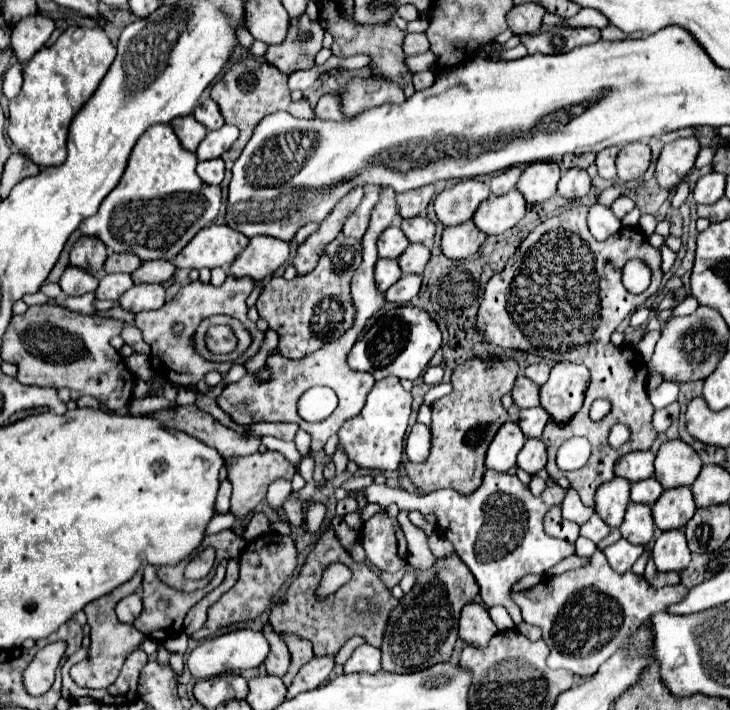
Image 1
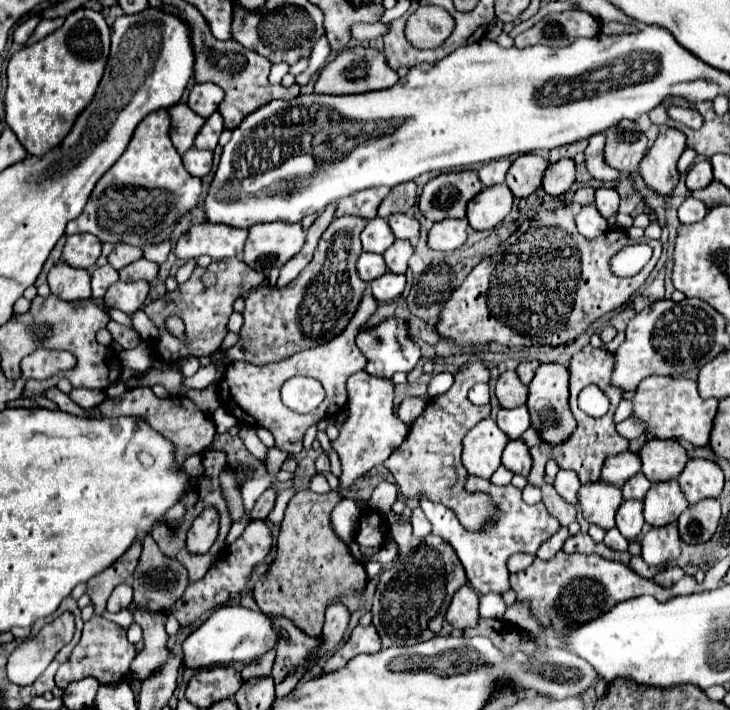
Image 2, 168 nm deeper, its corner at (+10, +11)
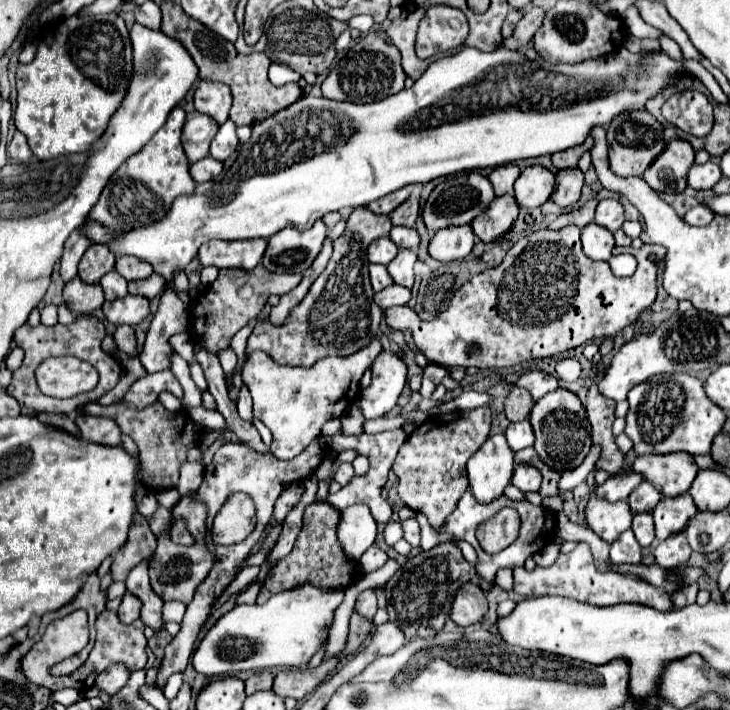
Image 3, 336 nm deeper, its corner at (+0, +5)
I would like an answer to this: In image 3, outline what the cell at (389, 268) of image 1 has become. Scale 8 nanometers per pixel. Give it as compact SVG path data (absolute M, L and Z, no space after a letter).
M377 263L369 265L369 275L371 275L373 291L381 291L381 289L385 289L385 287L389 287L393 283L393 279L391 279L385 265L377 265Z

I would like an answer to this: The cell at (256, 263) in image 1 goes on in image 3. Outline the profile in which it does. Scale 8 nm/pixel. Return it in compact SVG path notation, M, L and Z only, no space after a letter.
M321 219L307 231L287 227L271 235L263 255L263 267L271 273L303 273L321 251L325 235L327 229Z

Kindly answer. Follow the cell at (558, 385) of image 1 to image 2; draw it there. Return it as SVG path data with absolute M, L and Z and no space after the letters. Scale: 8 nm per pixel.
M545 363L537 369L527 397L527 409L531 415L531 427L537 429L539 437L549 445L559 445L567 441L577 427L577 421L569 409L569 369L559 363Z

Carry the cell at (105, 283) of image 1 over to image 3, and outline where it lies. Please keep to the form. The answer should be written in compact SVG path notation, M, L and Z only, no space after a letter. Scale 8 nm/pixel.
M109 271L101 277L101 287L105 291L105 299L107 301L115 301L117 297L125 297L127 295L127 279L123 279L117 271Z

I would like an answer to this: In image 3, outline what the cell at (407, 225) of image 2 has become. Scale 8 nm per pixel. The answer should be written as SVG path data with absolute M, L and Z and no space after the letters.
M393 227L389 237L399 249L417 249L419 247L419 233L413 227Z

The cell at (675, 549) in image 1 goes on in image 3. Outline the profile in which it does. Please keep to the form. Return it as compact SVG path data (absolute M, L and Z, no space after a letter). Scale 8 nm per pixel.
M677 533L677 535L671 535L669 539L661 541L657 545L657 549L653 551L653 555L663 569L673 569L673 567L681 567L687 563L687 559L691 555L691 547L687 543L685 533Z

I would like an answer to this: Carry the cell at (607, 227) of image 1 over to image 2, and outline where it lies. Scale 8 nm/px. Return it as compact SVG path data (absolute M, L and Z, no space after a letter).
M587 205L587 207L579 209L579 213L575 217L575 225L585 239L599 237L601 233L607 231L607 221L601 219L601 215L597 213L597 209L593 205Z

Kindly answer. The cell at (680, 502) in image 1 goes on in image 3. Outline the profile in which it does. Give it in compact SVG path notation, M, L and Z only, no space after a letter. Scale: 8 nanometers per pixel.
M689 493L677 497L663 497L653 509L657 539L667 539L685 529L685 525L695 517L697 507Z

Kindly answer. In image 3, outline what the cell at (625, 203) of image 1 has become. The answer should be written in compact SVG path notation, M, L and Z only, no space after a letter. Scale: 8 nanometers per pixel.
M603 199L597 205L595 223L601 227L607 227L609 231L621 229L625 217L623 217L623 205L617 199Z

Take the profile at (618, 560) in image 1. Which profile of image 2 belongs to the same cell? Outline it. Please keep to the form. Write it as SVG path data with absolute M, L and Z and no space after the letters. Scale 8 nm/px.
M613 527L613 529L609 529L609 531L605 533L605 545L607 545L609 549L615 549L615 551L627 551L629 541Z

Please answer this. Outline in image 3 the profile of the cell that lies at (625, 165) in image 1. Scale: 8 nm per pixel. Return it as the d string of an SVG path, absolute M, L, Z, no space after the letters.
M629 111L623 115L617 115L615 121L607 127L607 141L609 141L609 165L615 175L629 177L637 175L641 177L643 171L655 161L655 157L665 149L665 143L661 139L661 127L653 115L647 111Z

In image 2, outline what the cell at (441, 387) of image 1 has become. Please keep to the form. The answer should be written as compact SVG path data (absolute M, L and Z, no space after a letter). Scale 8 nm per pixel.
M449 371L439 373L439 375L435 375L435 377L431 379L431 385L429 385L429 395L431 395L431 397L437 397L437 395L445 393L451 385L453 385L453 375L451 375Z

